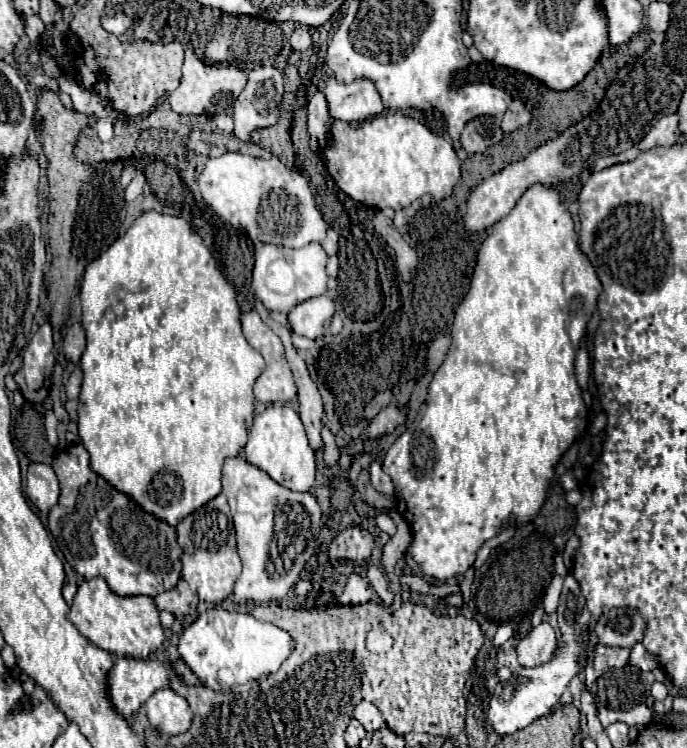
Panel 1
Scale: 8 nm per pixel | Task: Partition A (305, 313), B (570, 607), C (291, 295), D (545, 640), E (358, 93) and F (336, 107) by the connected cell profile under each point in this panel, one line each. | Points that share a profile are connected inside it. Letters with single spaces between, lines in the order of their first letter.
A
B
C
D
E F

